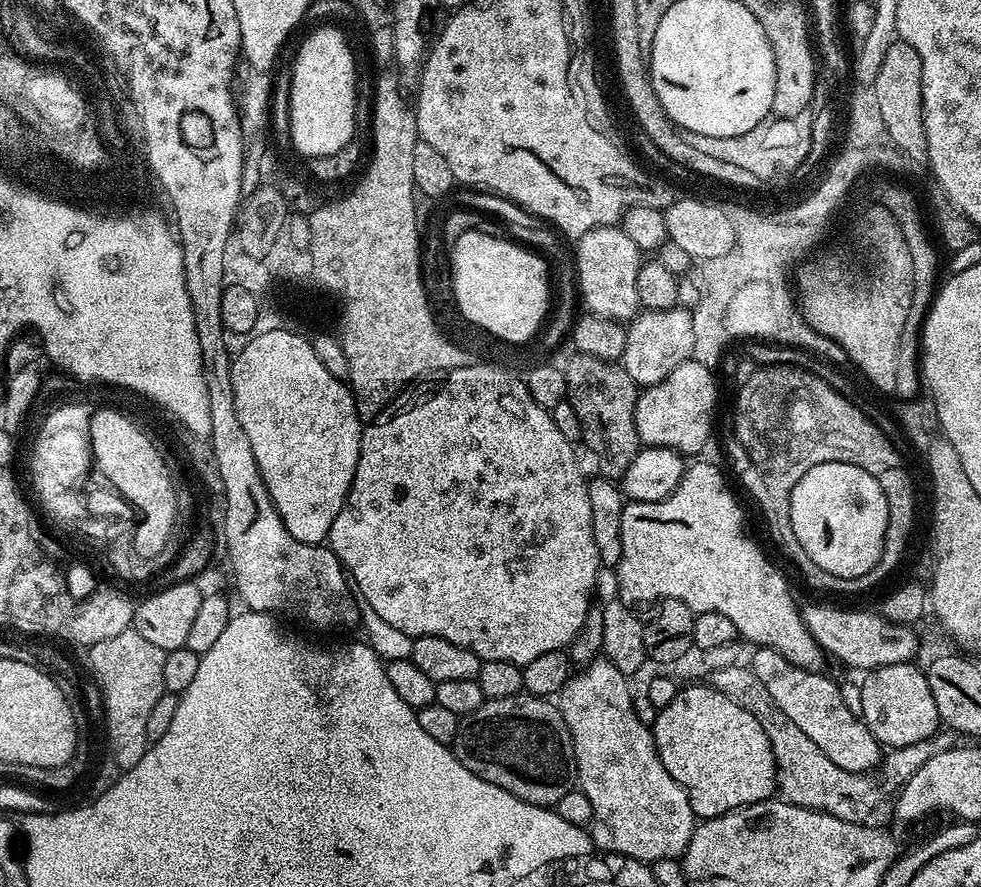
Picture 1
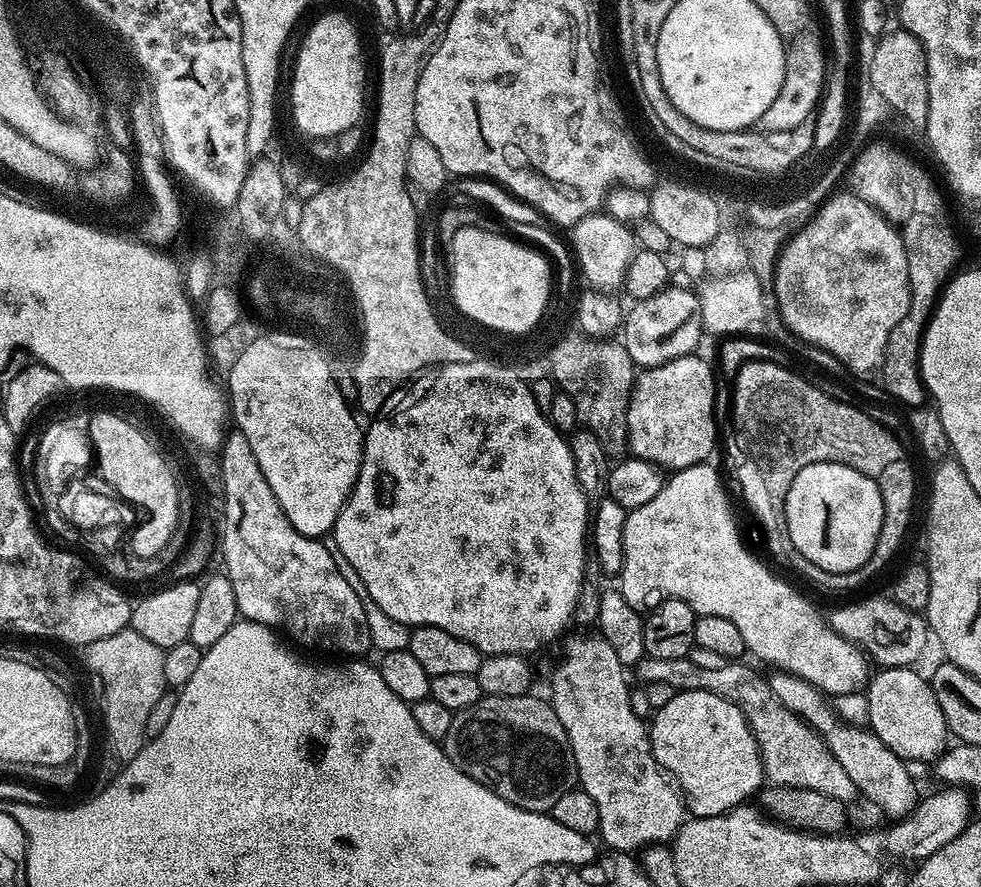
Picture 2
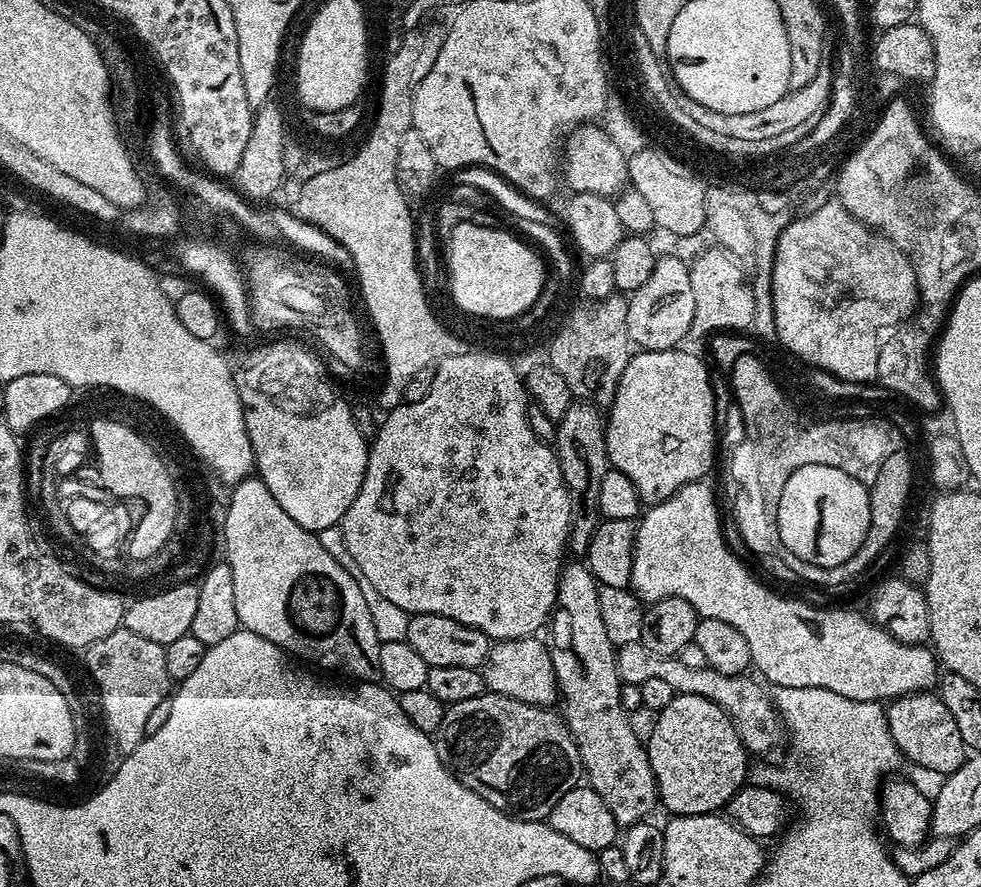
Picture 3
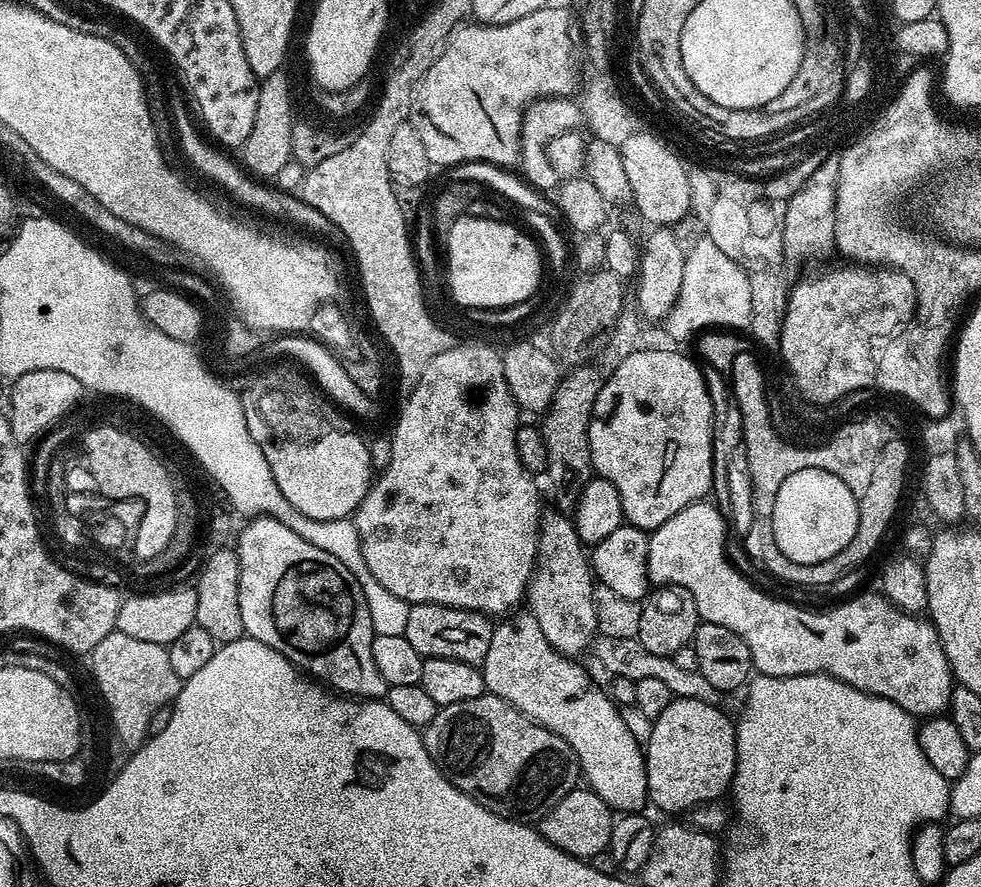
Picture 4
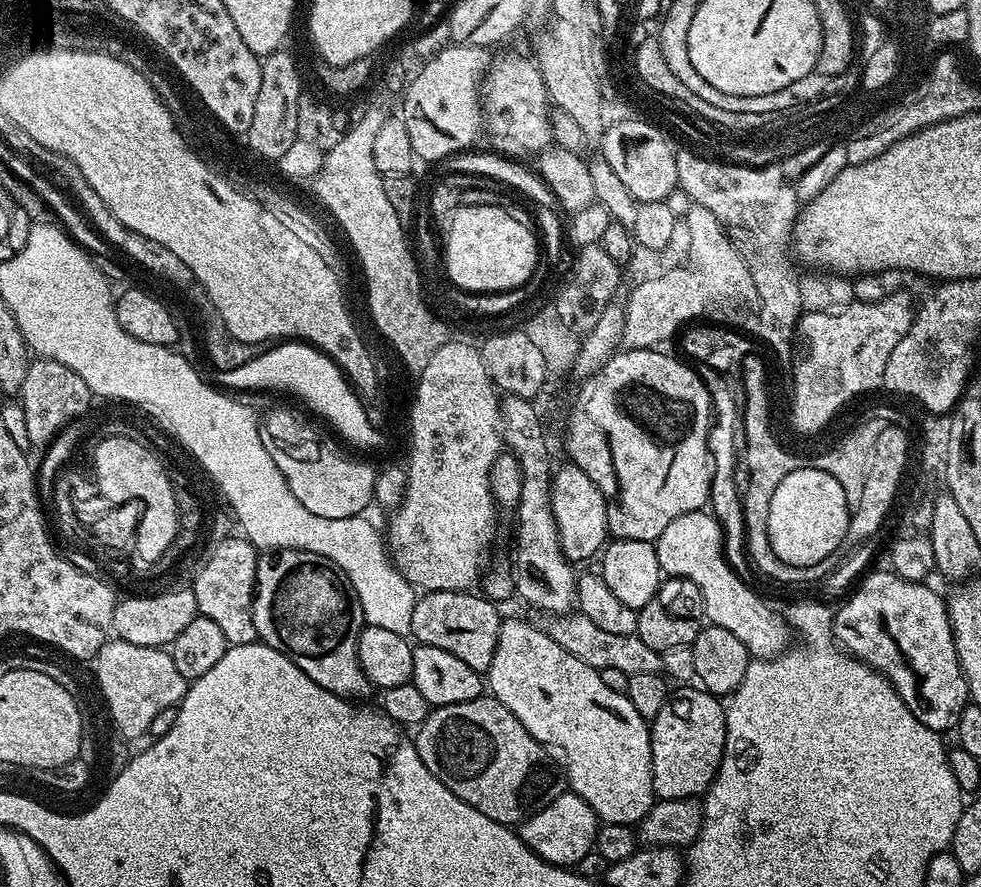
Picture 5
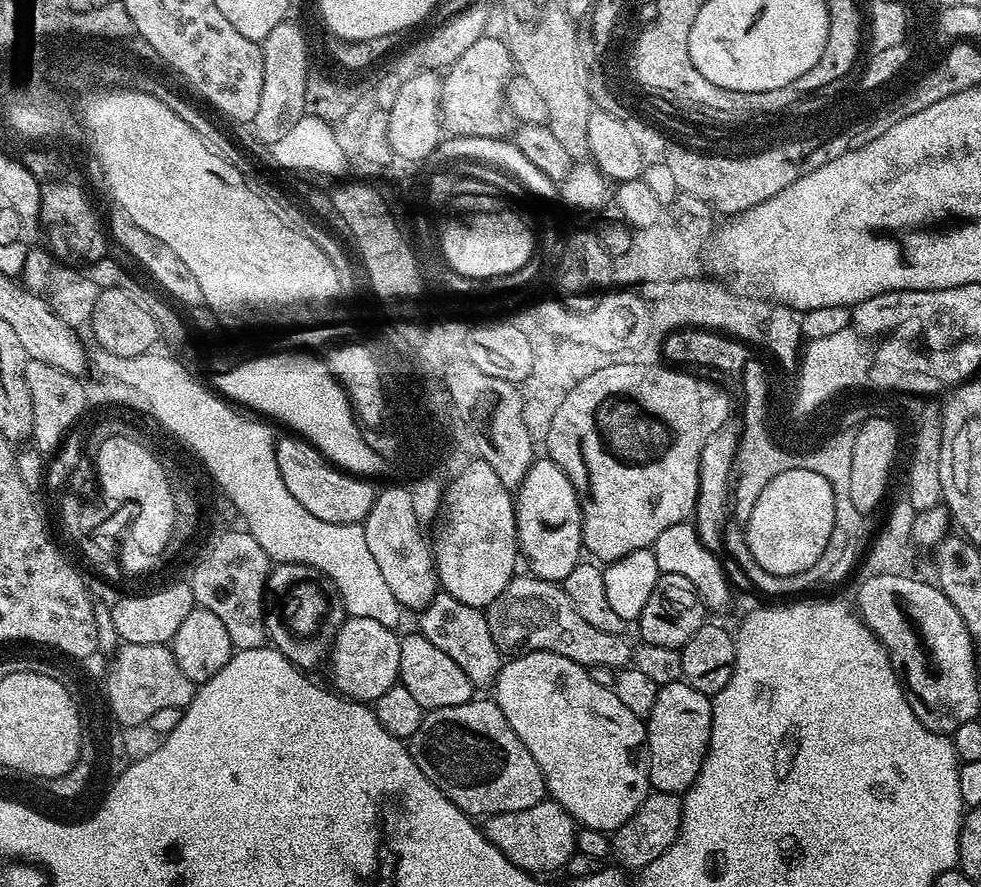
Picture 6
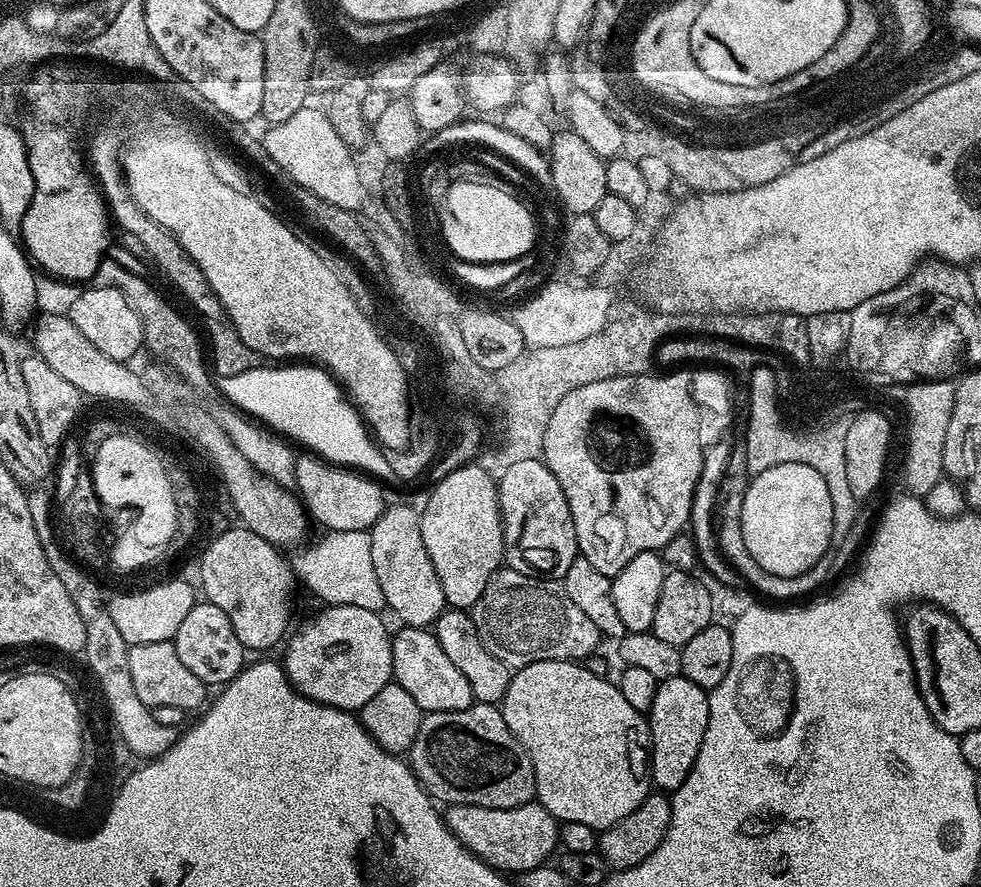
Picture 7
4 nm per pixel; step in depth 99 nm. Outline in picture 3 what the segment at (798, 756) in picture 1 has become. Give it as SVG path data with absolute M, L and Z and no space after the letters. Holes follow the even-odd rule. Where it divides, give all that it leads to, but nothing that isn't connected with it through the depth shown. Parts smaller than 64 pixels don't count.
M642 643L627 644L619 648L616 653L616 665L623 683L641 684L649 678L662 678L668 685L674 686L679 695L694 694L698 698L714 702L714 706L718 706L728 715L738 738L744 743L745 752L753 757L768 756L771 752L779 750L783 740L785 743L786 732L782 727L780 713L776 711L773 697L769 693L767 696L764 693L765 685L759 679L751 680L751 675L727 676L718 674L718 670L709 667L693 670L675 656L659 656L646 650Z

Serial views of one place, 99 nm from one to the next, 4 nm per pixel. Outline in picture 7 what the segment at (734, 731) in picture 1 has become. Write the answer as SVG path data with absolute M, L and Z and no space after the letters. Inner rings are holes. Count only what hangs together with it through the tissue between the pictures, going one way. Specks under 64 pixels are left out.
M682 674L661 680L656 685L654 706L647 712L646 719L650 733L650 780L657 789L671 794L678 786L682 786L682 782L686 782L686 774L690 774L694 758L698 758L698 750L702 746L702 734L706 734L708 721L708 692L690 682Z

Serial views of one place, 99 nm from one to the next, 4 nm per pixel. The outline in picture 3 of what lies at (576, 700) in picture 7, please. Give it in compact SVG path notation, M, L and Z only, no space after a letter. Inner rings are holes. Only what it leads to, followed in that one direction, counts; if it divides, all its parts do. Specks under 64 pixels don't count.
M536 636L517 640L498 640L489 647L488 656L482 665L484 687L510 698L518 698L527 704L555 705L558 700L556 671L552 665L549 645ZM544 643L544 644L543 644Z

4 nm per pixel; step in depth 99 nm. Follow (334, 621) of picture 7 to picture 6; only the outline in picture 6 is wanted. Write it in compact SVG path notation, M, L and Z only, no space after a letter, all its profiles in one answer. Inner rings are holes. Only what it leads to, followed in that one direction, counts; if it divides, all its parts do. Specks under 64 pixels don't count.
M348 616L332 641L326 668L332 671L331 687L349 700L375 702L400 679L400 636L374 618Z

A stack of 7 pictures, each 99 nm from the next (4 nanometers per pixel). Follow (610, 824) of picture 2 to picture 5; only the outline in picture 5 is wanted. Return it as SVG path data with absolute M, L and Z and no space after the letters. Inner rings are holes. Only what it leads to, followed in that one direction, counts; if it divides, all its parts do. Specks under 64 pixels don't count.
M544 476L544 488L532 488L526 482L514 511L520 517L516 520L516 568L514 567L514 592L528 604L541 608L547 614L568 614L576 608L576 577L573 561L564 557L558 538L558 526L552 517L552 476Z

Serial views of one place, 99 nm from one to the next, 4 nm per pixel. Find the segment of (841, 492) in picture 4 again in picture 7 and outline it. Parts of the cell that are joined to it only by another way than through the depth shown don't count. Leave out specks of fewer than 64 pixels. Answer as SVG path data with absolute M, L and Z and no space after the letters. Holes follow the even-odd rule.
M798 462L770 466L770 470L755 473L745 490L741 522L747 549L763 569L782 578L808 572L832 545L834 513L826 478L814 466Z

